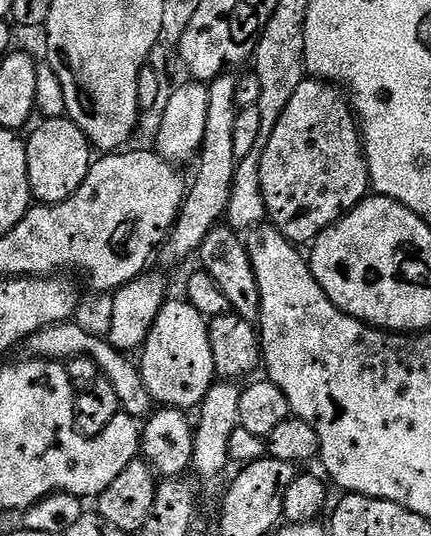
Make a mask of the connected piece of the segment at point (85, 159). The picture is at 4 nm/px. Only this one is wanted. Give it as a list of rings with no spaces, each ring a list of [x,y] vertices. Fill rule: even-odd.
[[[69,118],[46,120],[25,141],[31,197],[39,205],[59,204],[84,182],[92,163],[92,145]]]

